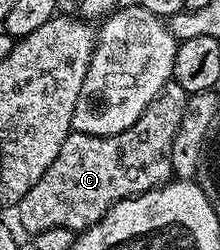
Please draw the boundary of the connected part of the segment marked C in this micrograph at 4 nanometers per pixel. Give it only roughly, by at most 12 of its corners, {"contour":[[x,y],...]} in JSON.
{"contour":[[171,79],[122,134],[72,131],[20,199],[79,234],[173,179],[189,95]]}

